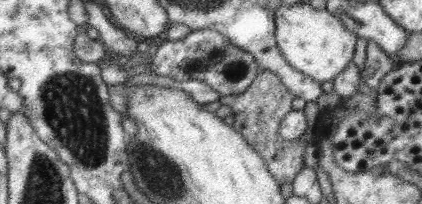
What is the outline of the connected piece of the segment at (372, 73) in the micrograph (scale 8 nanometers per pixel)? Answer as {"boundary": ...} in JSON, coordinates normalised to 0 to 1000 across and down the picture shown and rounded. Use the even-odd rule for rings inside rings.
{"boundary":[[[874,201],[867,230],[865,304],[853,353],[853,392],[882,441],[891,441],[903,373],[938,324],[941,304],[929,275],[905,255],[889,206]]]}

